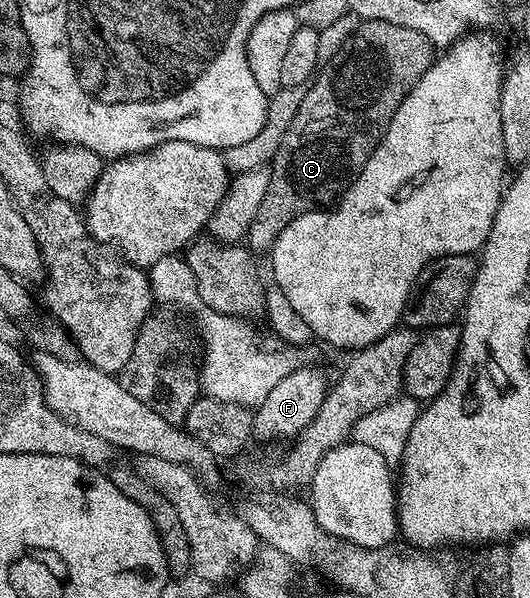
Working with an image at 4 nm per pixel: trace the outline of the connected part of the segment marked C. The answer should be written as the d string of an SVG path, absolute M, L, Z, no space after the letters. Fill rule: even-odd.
M362 21L359 24L353 35L342 44L339 53L319 68L302 93L300 111L296 119L292 119L276 151L270 169L268 191L260 202L260 211L256 211L256 219L252 219L248 234L251 250L273 249L280 231L284 231L292 219L319 207L333 206L341 198L350 188L351 181L358 178L364 163L368 163L372 151L386 133L392 115L396 115L396 107L400 107L408 91L412 91L412 87L429 71L435 60L436 46L424 35L420 35L420 31L396 27L396 23L387 21Z

